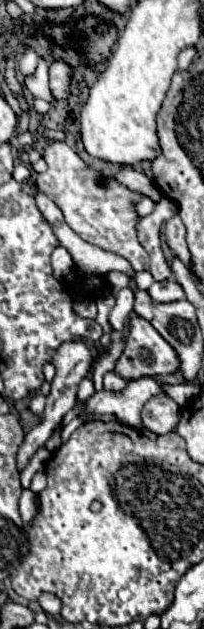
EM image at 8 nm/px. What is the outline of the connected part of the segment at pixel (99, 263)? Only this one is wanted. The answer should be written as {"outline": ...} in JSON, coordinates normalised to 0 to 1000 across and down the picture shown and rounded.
{"outline":[[[176,307],[176,326],[186,326],[196,339],[225,345],[225,351],[255,358],[294,390],[314,390],[333,396],[333,402],[353,405],[353,412],[373,415],[363,421],[382,424],[382,431],[402,437],[441,437],[441,434],[500,437],[500,434],[529,434],[529,431],[598,431],[598,434],[647,440],[637,456],[657,459],[657,431],[647,431],[647,424],[618,412],[402,383],[314,351],[294,329],[255,316],[235,316],[216,307]]]}

